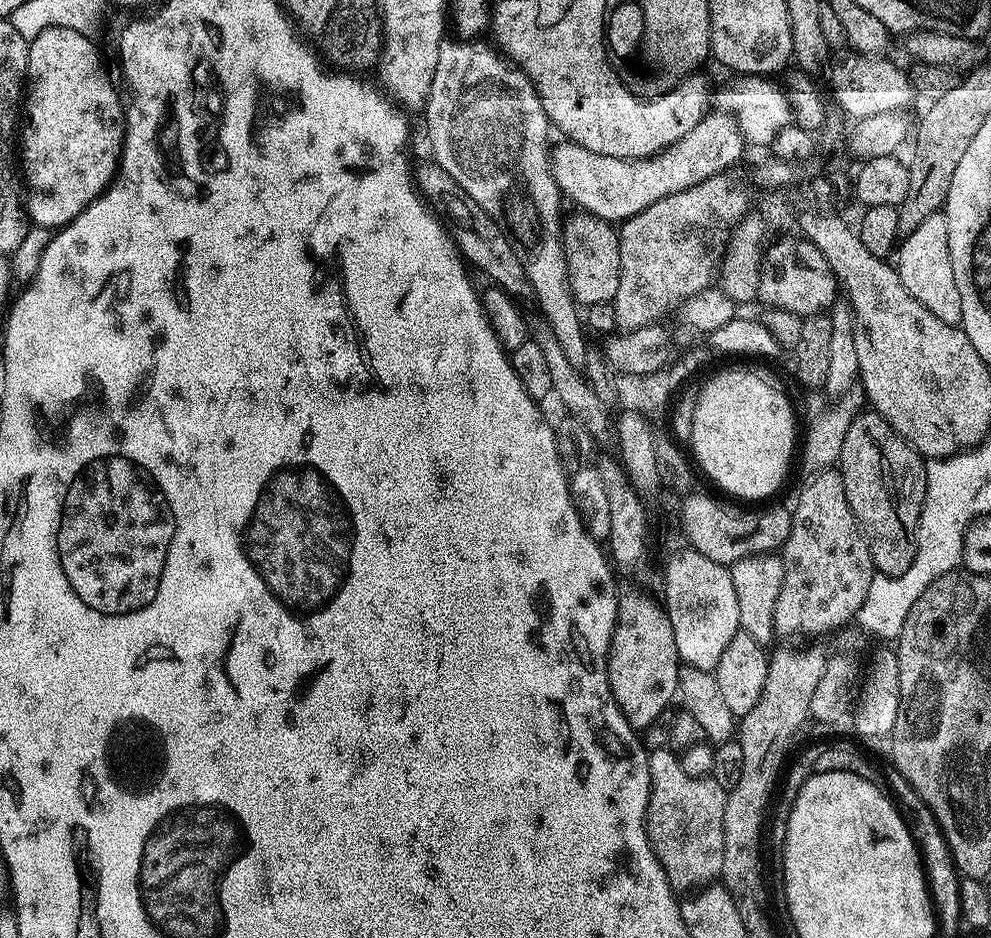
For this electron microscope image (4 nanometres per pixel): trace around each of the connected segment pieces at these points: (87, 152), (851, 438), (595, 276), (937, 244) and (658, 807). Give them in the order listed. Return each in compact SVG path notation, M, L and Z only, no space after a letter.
M47 28L28 45L28 75L26 77L26 95L22 100L22 127L18 132L18 160L22 165L22 180L26 185L26 195L23 197L26 216L31 223L33 220L40 228L59 230L74 218L78 218L78 214L82 214L82 210L86 210L86 206L90 206L90 202L94 202L104 193L108 185L112 183L112 179L116 177L117 168L120 167L120 151L124 148L125 111L122 98L121 95L119 98L112 90L107 76L100 69L99 62L96 61L96 50L88 39L89 37L85 33L76 32L73 28Z
M874 410L853 415L850 430L842 442L838 461L838 471L846 486L846 502L856 515L864 537L868 539L868 549L873 569L882 576L897 576L910 570L916 553L916 528L920 524L920 511L926 494L926 460L900 433L888 425L887 420Z
M576 214L567 217L562 228L564 253L568 263L568 281L577 305L610 304L618 294L618 282L622 270L620 257L620 237L617 229L609 221L596 216Z
M943 211L930 214L916 230L899 241L894 267L900 275L902 286L906 286L908 293L918 298L918 302L922 302L930 314L942 318L942 322L947 324L960 324L962 298L958 294L958 282L954 282L954 266L950 262L948 245L948 220Z
M668 748L652 752L649 755L648 765L650 766L652 789L648 799L646 827L648 840L652 843L654 854L666 874L666 878L672 883L673 889L694 890L720 876L724 857L724 815L726 814L728 792L711 778L690 777L686 771L682 770L680 759L681 757L677 753Z

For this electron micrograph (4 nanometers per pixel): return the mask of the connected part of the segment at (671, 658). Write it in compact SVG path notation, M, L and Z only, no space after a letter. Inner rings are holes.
M625 595L616 615L616 634L608 657L608 681L617 706L632 728L646 730L670 708L671 700L678 696L681 671L682 661L665 609L640 596Z

